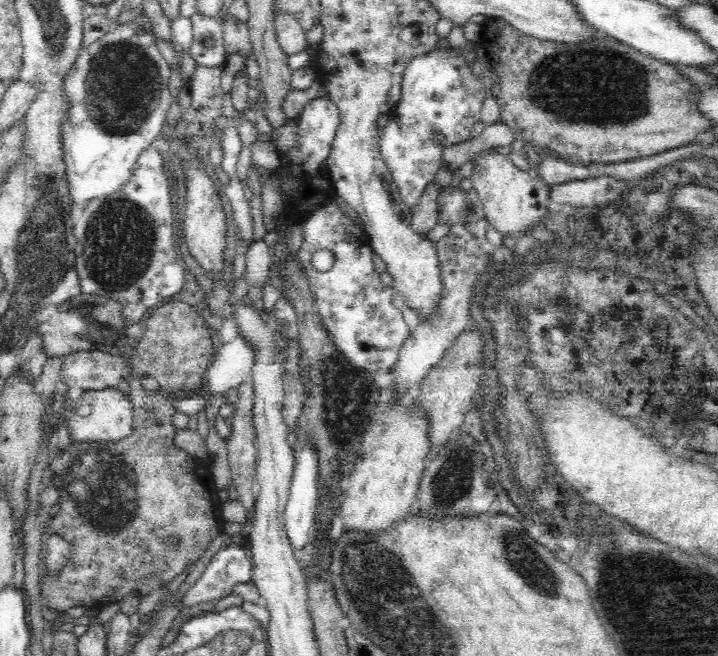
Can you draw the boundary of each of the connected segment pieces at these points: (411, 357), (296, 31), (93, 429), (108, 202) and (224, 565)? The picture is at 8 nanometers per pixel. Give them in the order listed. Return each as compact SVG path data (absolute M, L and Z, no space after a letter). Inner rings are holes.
M486 218L467 224L449 228L447 234L435 244L440 261L442 292L439 302L435 305L433 316L426 323L417 326L406 338L398 350L399 360L391 367L392 389L394 395L409 397L420 392L420 383L431 370L442 360L444 353L455 344L462 332L469 327L469 312L472 292L476 280L488 270L489 244L486 240Z
M276 11L274 14L274 30L280 48L286 55L302 52L306 45L306 35L298 19L293 14Z
M108 387L106 389L90 389L84 391L80 399L81 410L69 413L67 428L75 442L100 444L102 442L116 442L126 439L132 432L133 414L132 403L122 392Z
M150 146L138 157L128 180L117 192L88 201L86 208L74 220L74 269L78 273L80 290L84 294L100 294L120 300L123 303L121 315L126 328L138 325L148 308L156 306L165 298L175 296L184 288L184 268L178 268L176 250L172 244L172 236L175 235L170 186L162 168L160 154Z
M232 539L210 559L202 576L184 596L184 606L208 602L232 594L236 584L251 582L253 561L246 544Z

